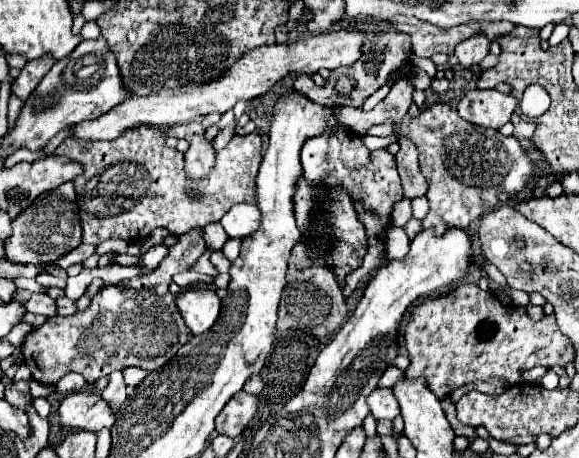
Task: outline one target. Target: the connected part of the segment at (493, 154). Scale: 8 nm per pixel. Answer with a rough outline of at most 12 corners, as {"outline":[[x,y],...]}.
{"outline":[[444,102],[384,122],[420,152],[444,234],[508,204],[536,178],[514,136]]}

